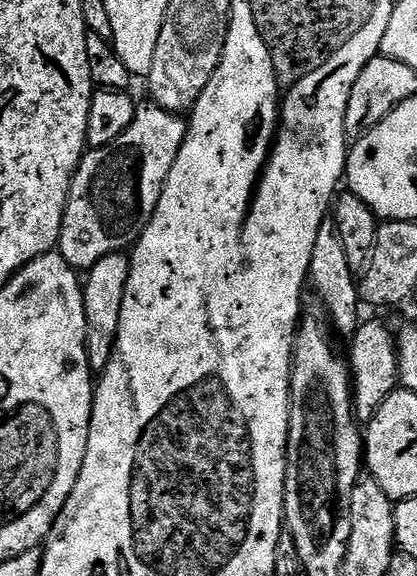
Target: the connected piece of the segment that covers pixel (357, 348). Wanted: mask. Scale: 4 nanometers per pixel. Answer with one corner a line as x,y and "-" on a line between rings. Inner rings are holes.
365,319
360,329
351,336
352,353
347,353
346,359
350,365
352,374
352,406
356,410
356,419
361,425
368,425
374,418
374,414
390,398
390,394
397,391
400,384
400,353
398,351
398,336
395,331
391,332
380,320

